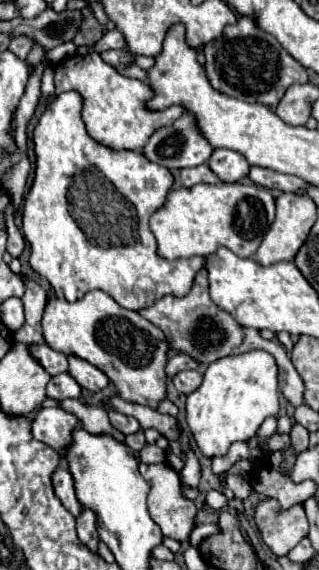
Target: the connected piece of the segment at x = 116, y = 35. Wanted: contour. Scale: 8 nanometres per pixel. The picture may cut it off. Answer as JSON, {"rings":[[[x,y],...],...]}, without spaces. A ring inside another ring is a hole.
{"rings":[[[110,30],[106,36],[100,38],[98,42],[98,52],[104,52],[104,50],[110,50],[110,48],[124,48],[126,46],[126,40],[124,40],[124,34],[120,30]]]}

